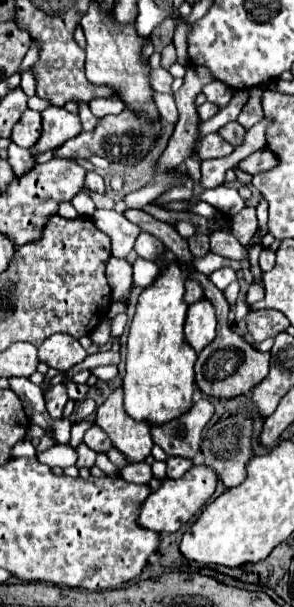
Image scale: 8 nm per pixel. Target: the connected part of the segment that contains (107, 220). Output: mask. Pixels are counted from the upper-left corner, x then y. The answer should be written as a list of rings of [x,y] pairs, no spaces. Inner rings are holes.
[[[95,210],[91,220],[101,232],[111,236],[111,254],[117,258],[126,258],[141,234],[139,226],[131,224],[123,214],[113,210]]]

